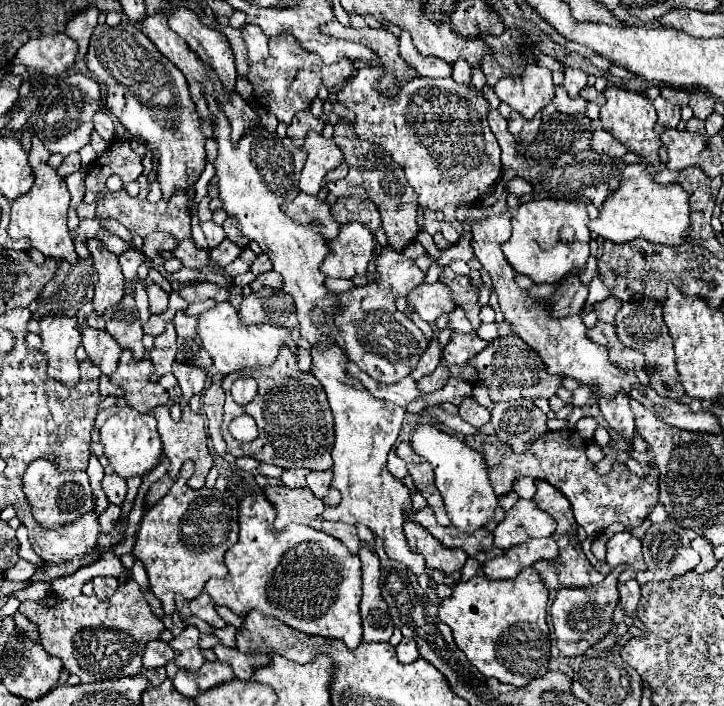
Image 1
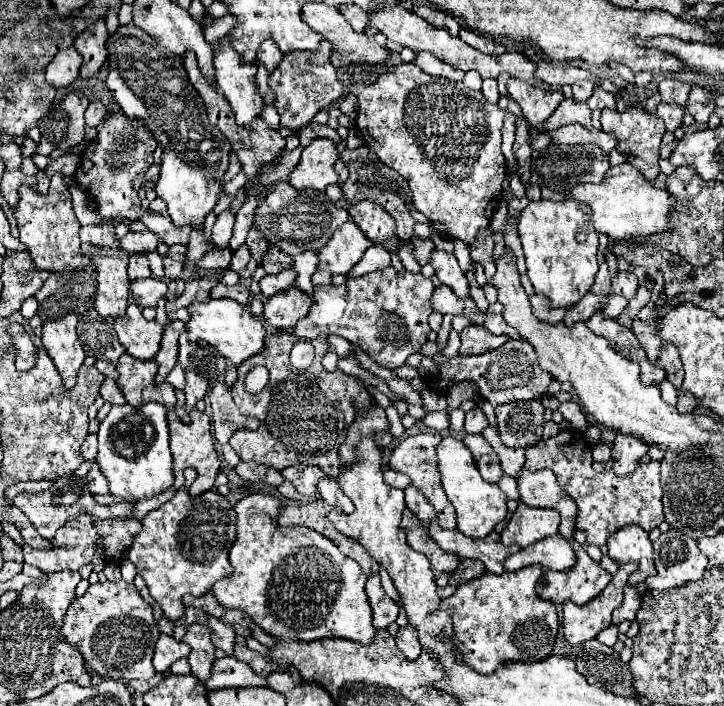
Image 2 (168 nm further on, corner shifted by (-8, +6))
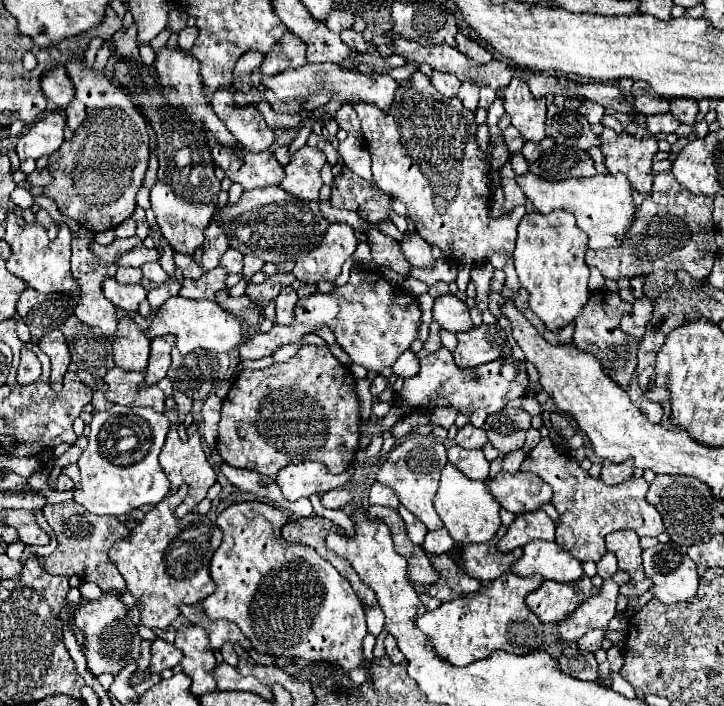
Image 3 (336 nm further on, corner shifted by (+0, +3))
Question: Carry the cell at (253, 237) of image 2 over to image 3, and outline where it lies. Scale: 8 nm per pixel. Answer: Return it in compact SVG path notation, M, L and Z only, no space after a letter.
M253 254L244 255L243 260L243 275L247 279L251 278L252 275L261 271L262 267L264 266L265 262L262 260L258 260L257 256Z

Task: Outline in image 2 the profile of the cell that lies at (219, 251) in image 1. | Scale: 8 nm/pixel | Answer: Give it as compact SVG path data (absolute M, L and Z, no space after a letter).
M209 250L201 260L199 260L199 268L203 270L227 270L229 268L229 260L231 260L231 250Z

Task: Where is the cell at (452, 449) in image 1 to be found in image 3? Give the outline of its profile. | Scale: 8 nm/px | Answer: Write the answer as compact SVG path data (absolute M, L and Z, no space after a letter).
M447 463L441 471L439 491L435 495L435 509L457 545L487 543L501 525L501 521L499 521L501 505L487 491L487 485L481 481L471 481L453 463Z

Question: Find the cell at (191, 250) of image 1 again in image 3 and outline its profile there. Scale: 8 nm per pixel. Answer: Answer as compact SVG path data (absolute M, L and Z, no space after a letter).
M137 245L127 255L123 255L117 265L123 265L123 267L141 267L143 263L149 263L149 261L159 261L159 251L155 247L149 249L145 245Z

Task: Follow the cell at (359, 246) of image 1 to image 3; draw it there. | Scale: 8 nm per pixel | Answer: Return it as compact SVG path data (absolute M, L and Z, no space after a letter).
M331 223L321 245L295 263L293 275L305 283L315 283L323 279L335 281L341 275L343 263L353 257L355 249L357 237L353 229L349 225Z

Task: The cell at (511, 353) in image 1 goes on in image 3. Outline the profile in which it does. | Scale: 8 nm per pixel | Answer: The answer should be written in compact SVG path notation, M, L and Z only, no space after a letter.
M441 347L439 351L421 359L419 373L405 379L399 397L395 395L393 409L383 419L379 419L377 425L361 423L359 445L361 449L365 449L371 441L371 435L379 435L385 429L391 429L397 423L397 419L401 419L411 409L429 411L435 407L453 407L461 413L473 413L475 409L485 409L487 413L493 413L493 411L501 411L509 401L519 399L527 389L529 389L529 375L527 375L525 361L513 357L499 357L499 361L491 361L475 369L461 369L455 365L453 355L445 347Z

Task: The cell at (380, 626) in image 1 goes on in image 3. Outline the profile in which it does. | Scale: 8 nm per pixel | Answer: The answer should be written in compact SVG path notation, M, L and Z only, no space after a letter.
M377 603L365 607L365 617L367 617L367 629L369 629L369 633L379 635L381 629L383 629L383 625L385 625L385 615L383 615L381 607Z

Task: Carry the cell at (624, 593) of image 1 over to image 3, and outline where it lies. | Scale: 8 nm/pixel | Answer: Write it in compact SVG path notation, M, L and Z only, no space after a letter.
M593 629L593 631L589 631L587 635L583 635L583 637L577 641L577 645L579 645L581 649L597 651L597 649L601 647L603 639L605 639L605 631L601 631L601 629Z

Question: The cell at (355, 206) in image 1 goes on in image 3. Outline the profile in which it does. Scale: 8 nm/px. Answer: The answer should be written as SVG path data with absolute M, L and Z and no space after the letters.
M377 227L365 231L365 235L367 235L367 243L369 243L369 247L371 247L373 261L375 261L377 265L389 267L389 269L393 269L393 271L397 271L397 273L401 273L401 275L407 275L407 273L409 273L409 267L411 267L411 265L409 265L409 261L403 257L401 245L399 245L395 239L383 235Z

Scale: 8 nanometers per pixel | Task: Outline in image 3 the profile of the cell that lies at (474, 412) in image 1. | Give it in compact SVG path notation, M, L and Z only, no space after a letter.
M467 423L465 427L459 429L455 443L459 443L465 449L481 449L487 441L487 433L483 427L473 427L471 423Z

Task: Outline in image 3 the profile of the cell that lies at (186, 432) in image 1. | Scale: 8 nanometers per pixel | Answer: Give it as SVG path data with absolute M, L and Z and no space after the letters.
M191 423L191 425L187 427L187 441L183 441L183 439L177 435L175 427L171 427L171 431L169 431L167 439L165 439L165 445L163 445L163 449L161 449L159 463L161 463L165 475L167 475L169 483L171 483L171 493L175 493L181 483L187 483L187 485L189 485L187 497L185 497L183 503L175 509L175 515L177 515L177 517L183 517L183 515L187 515L189 511L193 511L193 509L205 499L209 487L217 481L217 475L215 475L215 471L213 471L213 467L211 467L211 463L209 463L209 459L207 459L207 455L205 455L205 451L203 451L201 435L199 435L199 429L197 429L195 423Z

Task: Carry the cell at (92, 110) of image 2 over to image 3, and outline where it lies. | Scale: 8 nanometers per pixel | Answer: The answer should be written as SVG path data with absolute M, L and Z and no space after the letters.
M73 99L73 103L65 109L65 113L67 113L67 127L73 129L73 131L75 131L75 129L85 121L85 117L87 117L85 105L83 105L81 101L77 101L77 99Z

